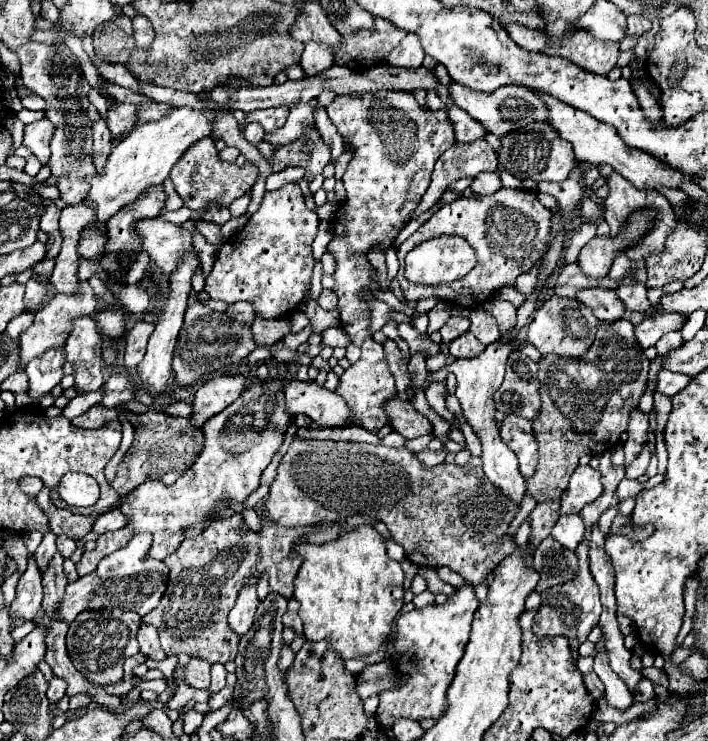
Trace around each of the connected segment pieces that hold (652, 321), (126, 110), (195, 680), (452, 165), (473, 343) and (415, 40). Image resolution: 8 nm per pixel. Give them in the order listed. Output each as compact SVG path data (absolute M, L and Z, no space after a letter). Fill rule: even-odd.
M664 313L656 317L646 317L636 327L636 339L644 349L652 347L662 335L670 331L680 331L684 321L686 321L686 315L680 315L680 313Z
M112 101L110 109L108 109L108 129L110 133L118 135L118 133L130 133L132 125L136 121L136 107L130 103L120 103L120 101Z
M192 657L190 663L186 665L186 679L184 681L192 687L208 689L210 687L210 663Z
M478 139L472 143L454 143L436 161L428 193L424 193L424 199L412 213L412 219L428 211L452 181L462 177L474 177L482 171L496 171L496 167L496 151L488 145L486 139Z
M466 331L464 335L456 337L456 339L448 345L448 349L450 349L450 353L452 353L454 357L466 359L466 357L476 357L476 355L484 349L484 345L472 335L472 331Z
M408 33L398 47L386 57L388 65L396 65L396 67L406 67L406 69L418 69L424 61L424 49L420 43L418 35Z

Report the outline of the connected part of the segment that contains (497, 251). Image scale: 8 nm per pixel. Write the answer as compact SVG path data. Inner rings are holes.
M502 187L496 195L472 195L472 197L458 197L452 203L446 203L438 213L434 213L422 227L404 241L396 253L400 261L398 281L404 291L406 301L422 301L428 297L438 297L442 301L454 301L456 307L478 309L488 297L492 297L502 285L514 285L516 277L528 271L536 259L546 251L550 241L550 211L538 201L534 191L520 191L520 189L506 189ZM440 235L460 235L468 239L478 255L478 265L464 277L458 279L454 285L440 283L436 287L424 287L410 283L404 277L404 257L406 253L416 247L420 241L440 237Z

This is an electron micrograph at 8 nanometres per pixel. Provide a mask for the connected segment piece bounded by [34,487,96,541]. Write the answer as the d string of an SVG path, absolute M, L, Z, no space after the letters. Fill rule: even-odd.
M44 487L36 497L38 507L44 511L44 515L48 515L48 523L50 523L50 531L56 535L68 535L74 541L78 541L80 537L84 537L92 525L92 519L96 519L96 515L90 517L82 517L76 513L70 513L68 509L58 509L50 503L48 499L48 489Z

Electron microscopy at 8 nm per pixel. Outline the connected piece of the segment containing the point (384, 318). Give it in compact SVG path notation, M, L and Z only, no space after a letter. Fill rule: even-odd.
M368 290L364 291L363 296L370 304L371 324L369 331L375 333L391 319L391 315L395 310L383 301L373 297L372 293Z

